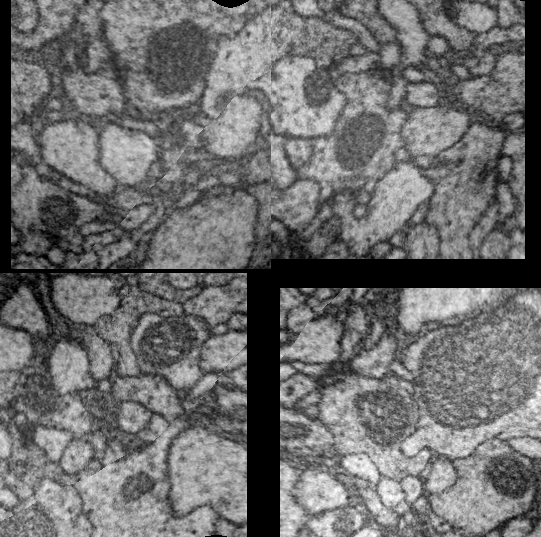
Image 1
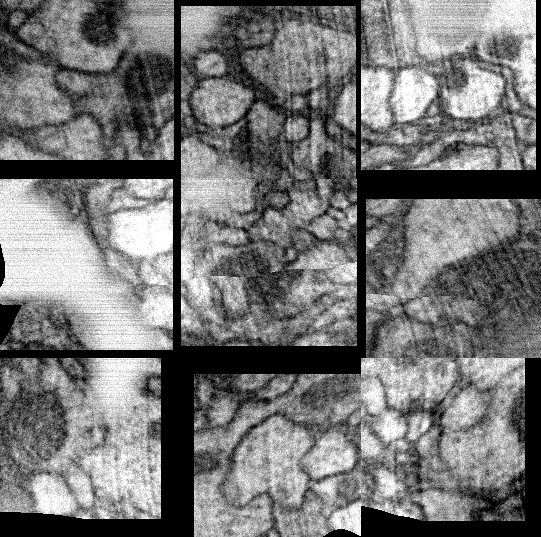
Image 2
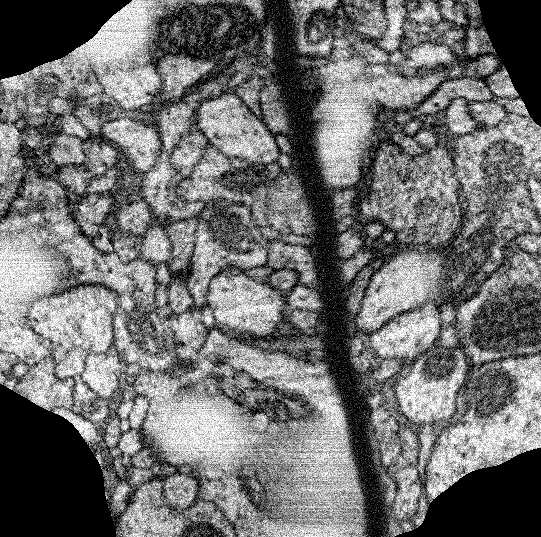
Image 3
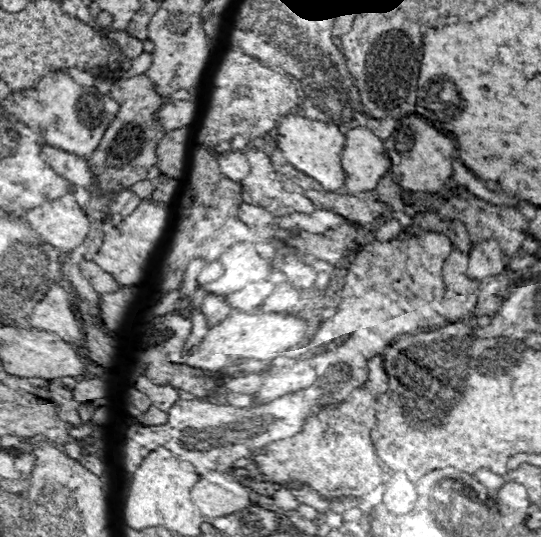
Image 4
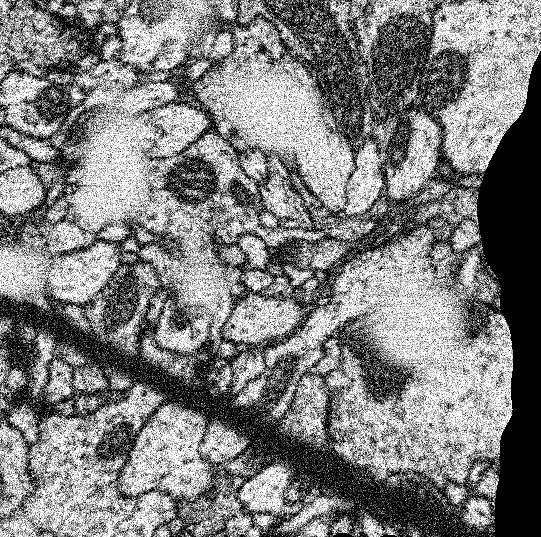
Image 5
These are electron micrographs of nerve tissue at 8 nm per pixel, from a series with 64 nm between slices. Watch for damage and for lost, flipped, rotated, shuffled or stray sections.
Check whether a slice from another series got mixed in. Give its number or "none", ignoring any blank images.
none

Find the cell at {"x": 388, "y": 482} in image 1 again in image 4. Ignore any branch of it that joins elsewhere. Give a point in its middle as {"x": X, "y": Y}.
{"x": 331, "y": 519}

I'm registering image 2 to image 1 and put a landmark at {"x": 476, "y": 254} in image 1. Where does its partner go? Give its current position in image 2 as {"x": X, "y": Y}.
{"x": 258, "y": 202}

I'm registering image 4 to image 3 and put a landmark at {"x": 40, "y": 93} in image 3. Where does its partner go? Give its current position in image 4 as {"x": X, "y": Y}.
{"x": 61, "y": 416}

